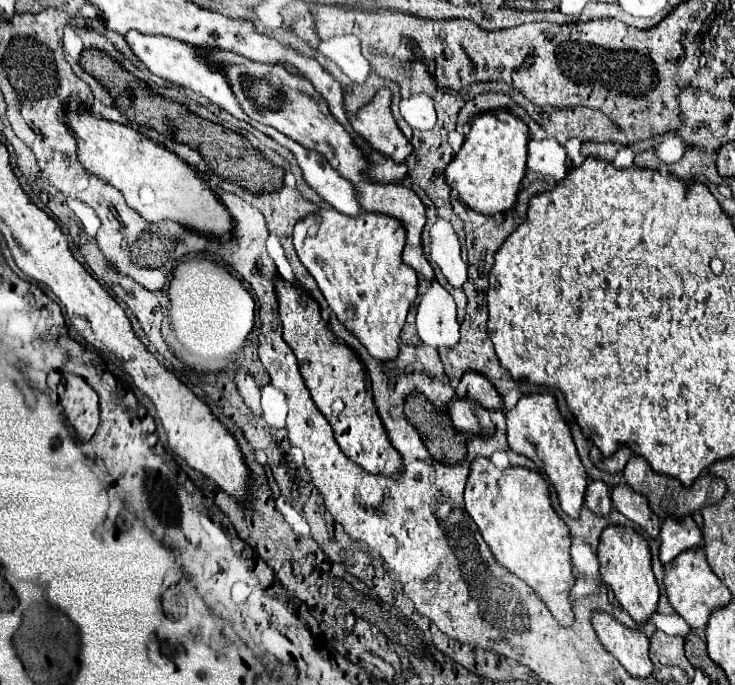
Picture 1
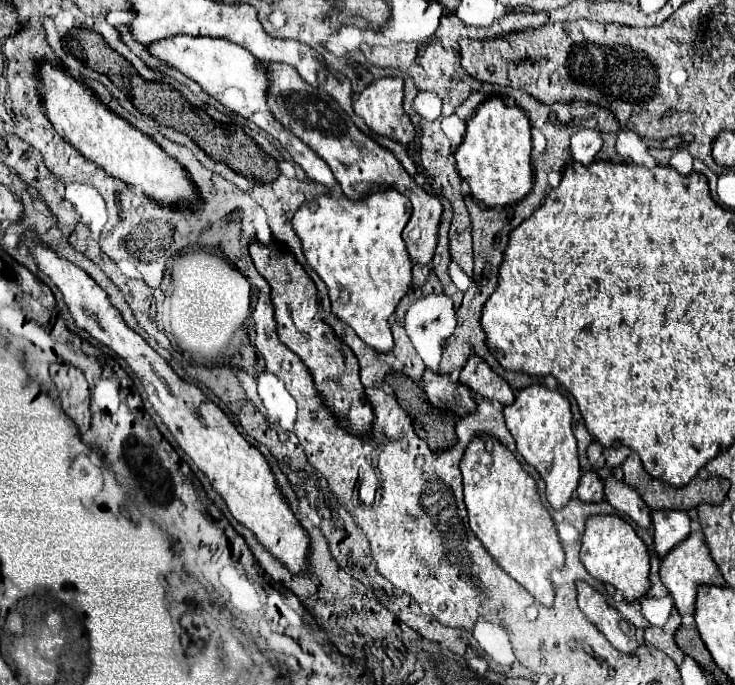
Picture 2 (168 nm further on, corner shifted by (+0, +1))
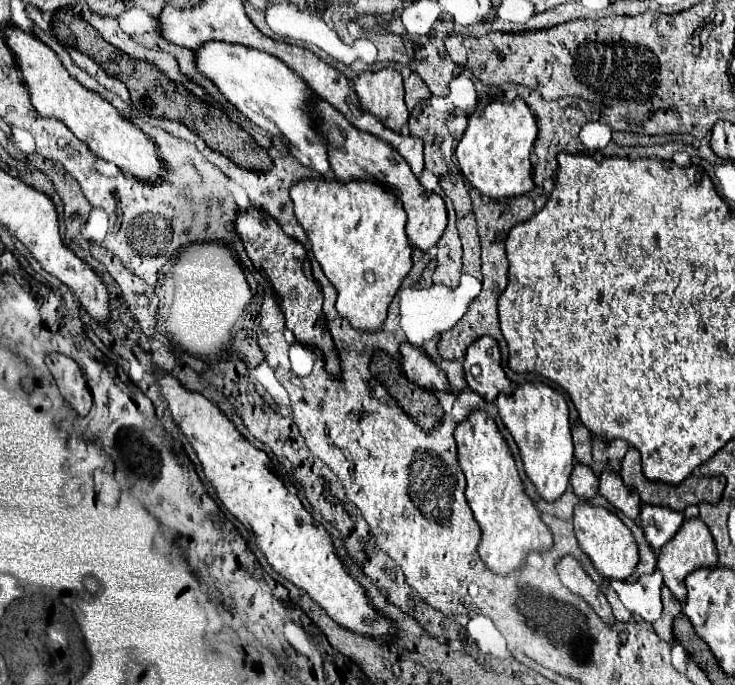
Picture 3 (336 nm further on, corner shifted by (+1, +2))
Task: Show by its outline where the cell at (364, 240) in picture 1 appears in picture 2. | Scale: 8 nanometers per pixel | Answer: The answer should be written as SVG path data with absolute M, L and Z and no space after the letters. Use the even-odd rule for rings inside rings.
M383 190L361 200L323 194L303 204L293 216L309 266L329 288L333 314L379 352L393 346L391 316L411 286L413 264L401 238L409 214L411 202L407 196L397 190Z

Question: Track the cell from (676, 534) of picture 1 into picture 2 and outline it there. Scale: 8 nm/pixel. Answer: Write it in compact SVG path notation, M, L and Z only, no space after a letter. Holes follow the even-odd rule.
M655 510L651 514L655 552L663 558L677 542L689 536L689 516L681 510Z

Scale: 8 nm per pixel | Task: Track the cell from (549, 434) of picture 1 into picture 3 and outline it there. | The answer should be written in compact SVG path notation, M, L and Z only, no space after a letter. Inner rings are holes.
M540 381L524 383L512 395L500 395L496 399L496 407L500 419L520 449L524 471L534 483L538 495L548 503L554 503L566 491L574 469L574 447L564 395Z

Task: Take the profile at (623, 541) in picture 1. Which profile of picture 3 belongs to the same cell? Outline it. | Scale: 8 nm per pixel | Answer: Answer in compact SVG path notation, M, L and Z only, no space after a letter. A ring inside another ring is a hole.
M580 503L574 507L574 531L580 549L590 557L600 575L608 579L626 581L634 573L638 565L638 545L630 529L626 529L626 525L618 519L618 515L614 515L604 507Z

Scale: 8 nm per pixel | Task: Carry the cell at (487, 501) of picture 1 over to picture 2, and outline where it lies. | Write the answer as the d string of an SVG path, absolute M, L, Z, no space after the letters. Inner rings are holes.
M477 434L461 458L465 506L473 534L491 558L537 602L551 606L555 592L549 574L565 562L555 522L543 506L535 480L521 468L519 460L491 434Z

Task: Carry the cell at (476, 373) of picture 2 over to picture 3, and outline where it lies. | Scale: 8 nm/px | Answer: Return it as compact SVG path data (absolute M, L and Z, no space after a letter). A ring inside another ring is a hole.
M482 337L470 345L464 359L464 375L478 395L494 401L500 393L512 393L510 379L500 365L500 351L492 337Z

